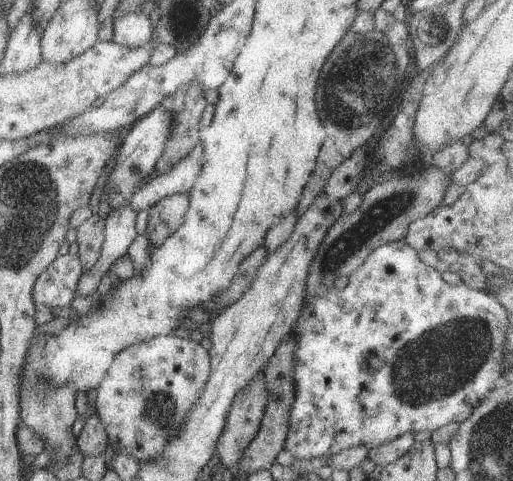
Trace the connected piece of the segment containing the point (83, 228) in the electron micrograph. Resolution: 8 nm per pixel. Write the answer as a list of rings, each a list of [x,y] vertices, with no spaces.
[[[93,213],[89,219],[77,228],[76,241],[79,245],[77,257],[81,260],[84,272],[89,271],[99,259],[104,242],[106,221],[99,214]]]

